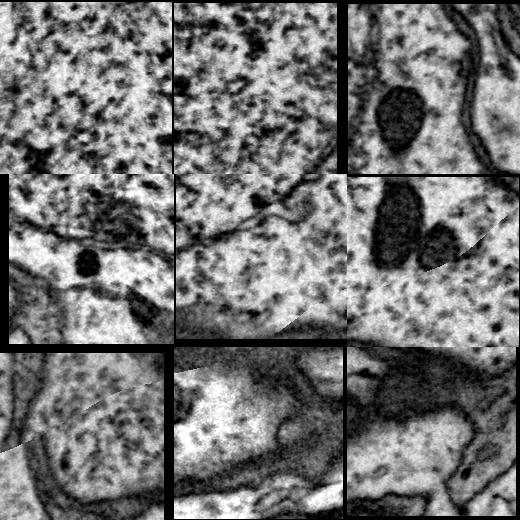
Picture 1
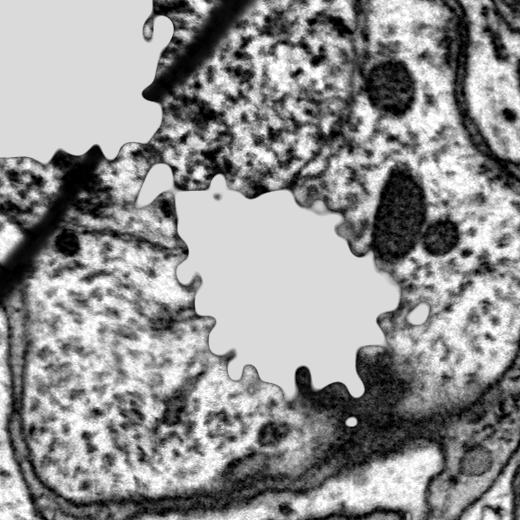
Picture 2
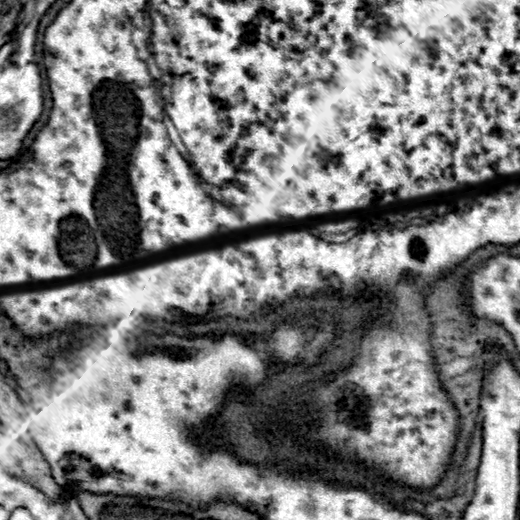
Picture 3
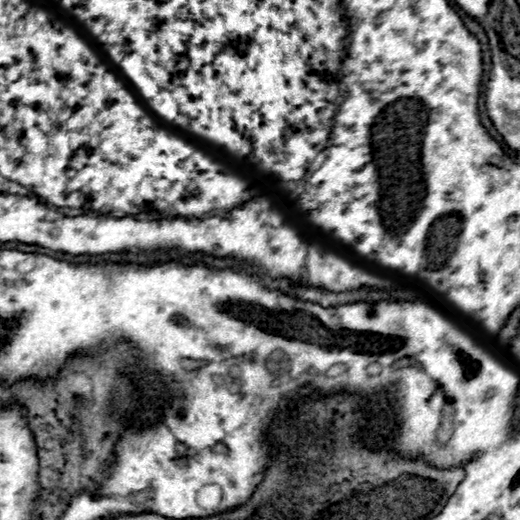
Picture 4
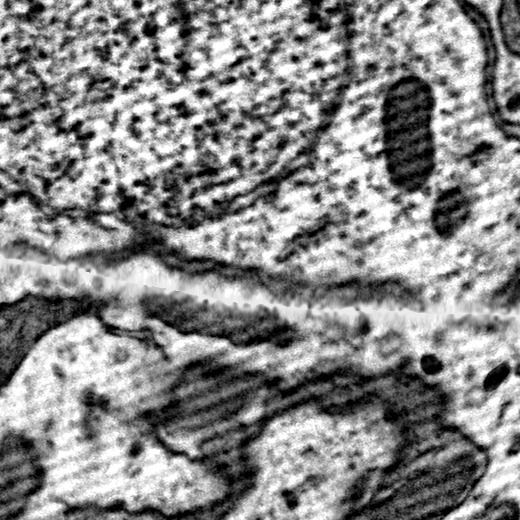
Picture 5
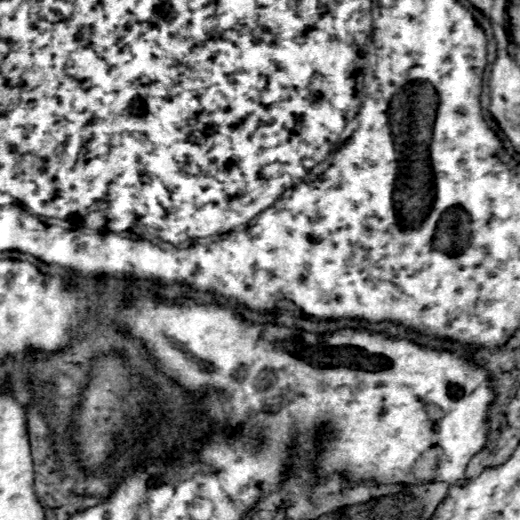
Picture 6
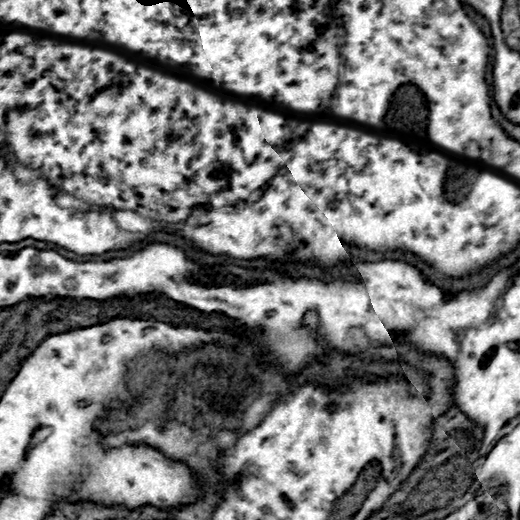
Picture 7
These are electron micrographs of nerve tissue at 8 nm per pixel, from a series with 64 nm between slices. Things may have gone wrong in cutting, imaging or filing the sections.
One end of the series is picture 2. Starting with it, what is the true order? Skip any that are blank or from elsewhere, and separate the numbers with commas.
2, 1, 3, 6, 4, 5, 7

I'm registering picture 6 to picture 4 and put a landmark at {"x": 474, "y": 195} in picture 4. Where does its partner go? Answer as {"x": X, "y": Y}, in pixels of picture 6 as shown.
{"x": 481, "y": 187}

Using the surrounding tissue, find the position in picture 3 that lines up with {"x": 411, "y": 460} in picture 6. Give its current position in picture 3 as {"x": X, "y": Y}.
{"x": 99, "y": 458}

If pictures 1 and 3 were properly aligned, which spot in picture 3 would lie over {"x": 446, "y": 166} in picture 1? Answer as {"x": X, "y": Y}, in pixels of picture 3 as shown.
{"x": 70, "y": 156}

